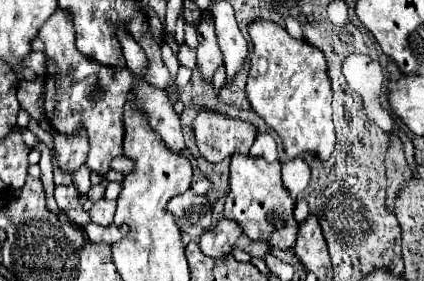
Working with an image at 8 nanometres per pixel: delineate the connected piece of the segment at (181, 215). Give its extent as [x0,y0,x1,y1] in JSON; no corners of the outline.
[168,189,210,239]

